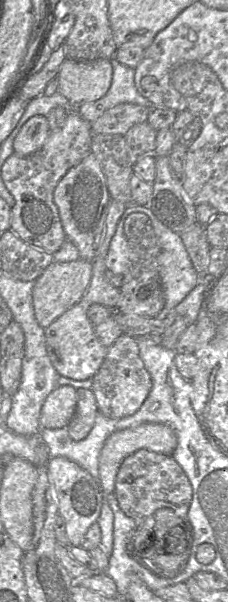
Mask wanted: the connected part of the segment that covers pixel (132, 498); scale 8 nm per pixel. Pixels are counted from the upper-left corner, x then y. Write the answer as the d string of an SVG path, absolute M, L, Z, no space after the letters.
M140 449L127 456L117 472L114 493L120 508L135 520L136 527L160 508L172 509L187 524L193 489L184 470L171 455Z

